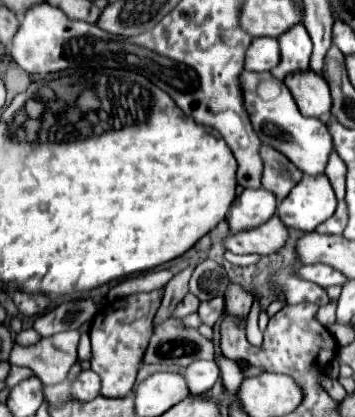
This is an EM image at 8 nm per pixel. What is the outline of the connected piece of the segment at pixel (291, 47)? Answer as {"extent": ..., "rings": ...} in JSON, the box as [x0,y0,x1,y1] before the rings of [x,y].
{"extent":[271,24,311,80],"rings":[[[299,24],[299,28],[291,28],[291,32],[277,40],[281,44],[281,62],[271,70],[271,74],[285,80],[289,74],[305,72],[311,56],[311,38],[307,36],[307,30]]]}

